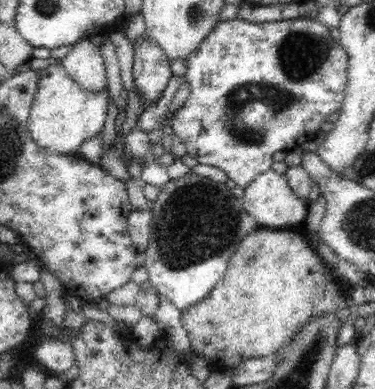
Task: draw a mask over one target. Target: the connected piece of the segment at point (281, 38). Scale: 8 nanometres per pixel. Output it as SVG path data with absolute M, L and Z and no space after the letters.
M238 17L218 21L218 24L210 31L198 48L186 58L187 71L185 72L185 82L191 87L191 91L183 103L182 107L175 112L170 128L174 134L182 139L186 145L187 153L196 158L200 164L207 164L219 168L227 174L227 178L233 180L236 186L246 188L256 176L272 168L272 154L278 150L292 151L306 141L312 141L320 131L320 125L327 122L330 114L337 112L342 106L345 88L347 83L348 55L334 41L330 35L330 29L316 19L293 18L288 20L263 22L262 24L248 22L238 19Z

